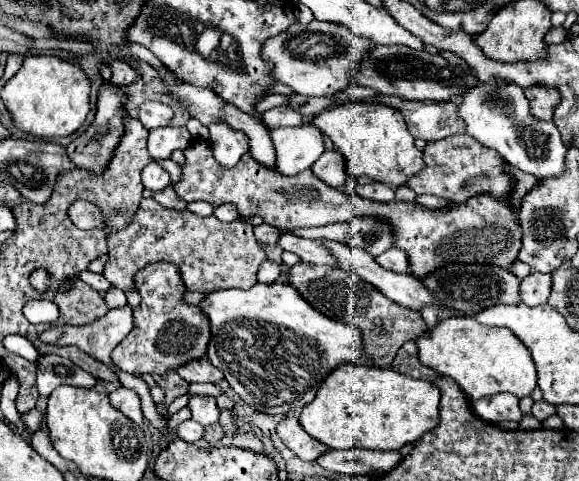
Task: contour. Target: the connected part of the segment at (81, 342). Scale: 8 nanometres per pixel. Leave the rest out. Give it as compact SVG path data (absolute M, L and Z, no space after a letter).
M129 305L121 309L111 309L105 317L101 317L95 323L83 326L55 325L43 333L39 333L39 341L47 345L59 345L59 347L76 346L95 357L97 361L111 365L111 351L115 345L119 345L125 335L133 327L133 309Z

